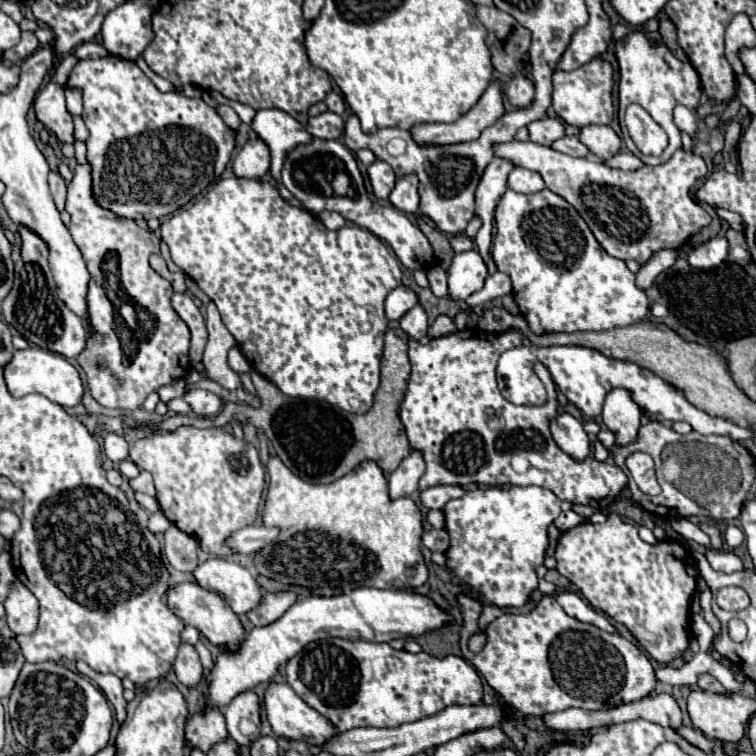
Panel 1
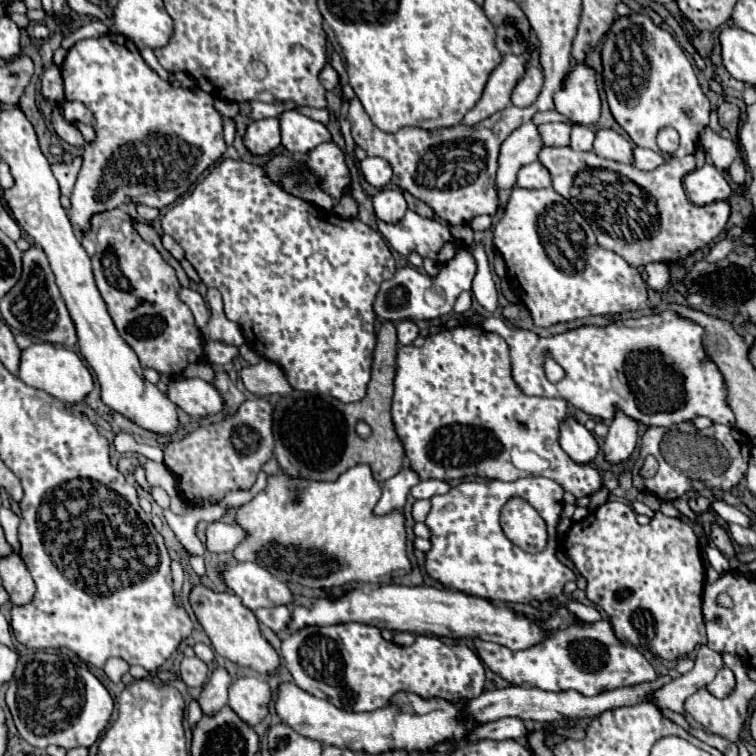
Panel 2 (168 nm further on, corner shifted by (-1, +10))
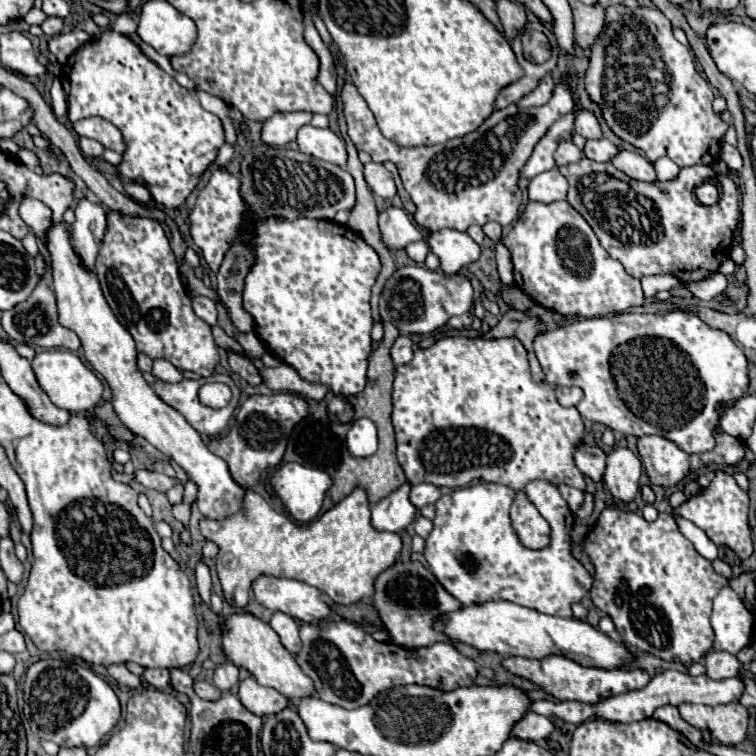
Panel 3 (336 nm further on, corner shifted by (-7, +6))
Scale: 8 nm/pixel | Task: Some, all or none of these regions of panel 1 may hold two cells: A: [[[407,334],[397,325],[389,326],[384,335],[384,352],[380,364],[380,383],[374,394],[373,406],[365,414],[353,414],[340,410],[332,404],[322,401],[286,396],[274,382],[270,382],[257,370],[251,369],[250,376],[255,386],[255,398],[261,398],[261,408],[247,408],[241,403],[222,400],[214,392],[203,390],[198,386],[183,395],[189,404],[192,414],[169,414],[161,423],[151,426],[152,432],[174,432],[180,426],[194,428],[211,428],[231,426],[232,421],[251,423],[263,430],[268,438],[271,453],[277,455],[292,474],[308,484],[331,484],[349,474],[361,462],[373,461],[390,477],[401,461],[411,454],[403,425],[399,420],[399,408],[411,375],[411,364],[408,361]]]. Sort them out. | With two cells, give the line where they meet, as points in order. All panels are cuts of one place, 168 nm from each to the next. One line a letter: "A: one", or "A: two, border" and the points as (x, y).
A: two, border (222, 400), (222, 406), (217, 415), (209, 418), (192, 414)

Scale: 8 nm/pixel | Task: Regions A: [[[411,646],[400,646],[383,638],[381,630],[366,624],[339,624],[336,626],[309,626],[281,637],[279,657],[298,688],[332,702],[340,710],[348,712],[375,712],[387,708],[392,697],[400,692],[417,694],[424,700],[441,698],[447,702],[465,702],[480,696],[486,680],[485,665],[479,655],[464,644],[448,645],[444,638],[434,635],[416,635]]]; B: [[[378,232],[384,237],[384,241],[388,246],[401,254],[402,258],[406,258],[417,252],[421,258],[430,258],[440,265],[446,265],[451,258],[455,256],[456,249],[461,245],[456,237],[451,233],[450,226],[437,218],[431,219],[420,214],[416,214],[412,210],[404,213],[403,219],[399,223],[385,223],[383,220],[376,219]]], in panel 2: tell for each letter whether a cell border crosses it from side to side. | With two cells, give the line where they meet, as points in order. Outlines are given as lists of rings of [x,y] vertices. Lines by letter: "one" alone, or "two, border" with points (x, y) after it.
A: one
B: one

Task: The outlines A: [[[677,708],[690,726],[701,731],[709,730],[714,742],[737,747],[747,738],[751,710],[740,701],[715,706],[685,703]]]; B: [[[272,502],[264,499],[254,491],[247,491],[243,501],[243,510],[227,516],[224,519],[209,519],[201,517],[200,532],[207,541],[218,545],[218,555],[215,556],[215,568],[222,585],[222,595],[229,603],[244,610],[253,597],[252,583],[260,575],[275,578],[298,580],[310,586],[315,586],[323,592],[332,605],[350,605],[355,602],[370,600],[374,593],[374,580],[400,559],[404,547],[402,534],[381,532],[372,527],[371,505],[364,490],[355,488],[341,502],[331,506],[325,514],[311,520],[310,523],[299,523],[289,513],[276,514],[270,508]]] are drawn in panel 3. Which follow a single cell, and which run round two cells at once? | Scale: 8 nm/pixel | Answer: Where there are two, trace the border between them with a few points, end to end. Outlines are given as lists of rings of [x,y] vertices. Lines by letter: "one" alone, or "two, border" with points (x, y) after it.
A: one
B: one

